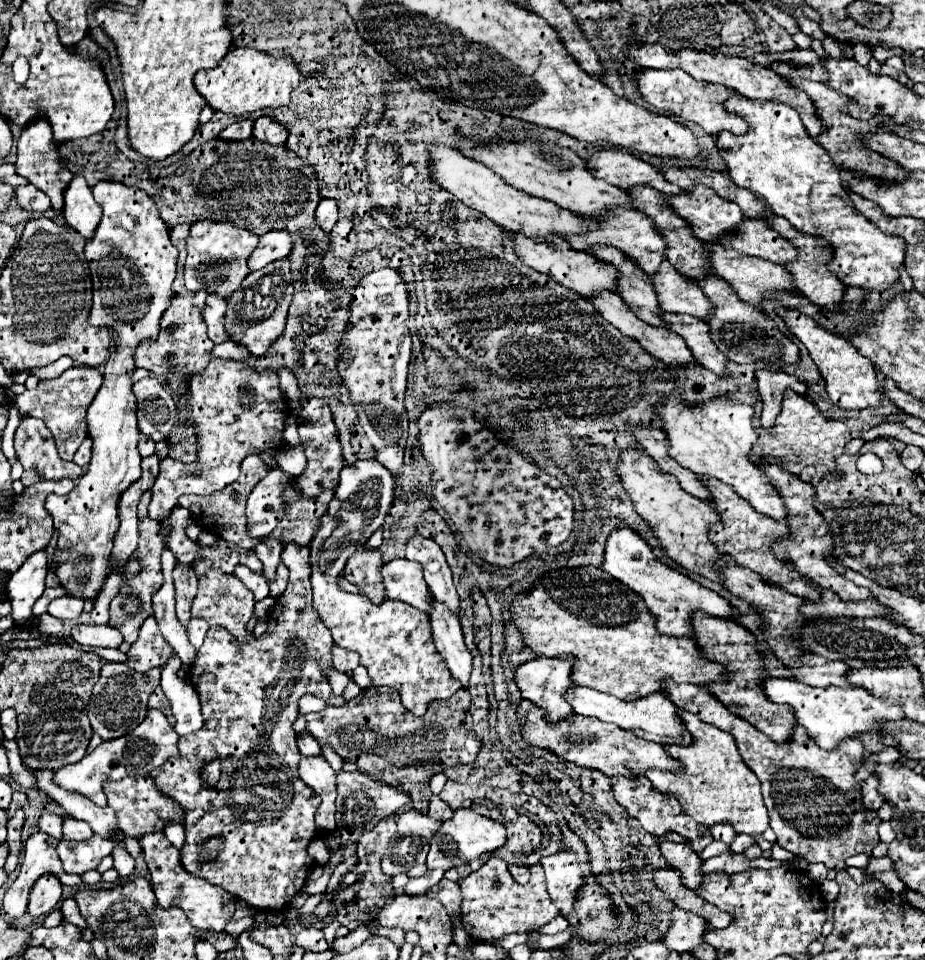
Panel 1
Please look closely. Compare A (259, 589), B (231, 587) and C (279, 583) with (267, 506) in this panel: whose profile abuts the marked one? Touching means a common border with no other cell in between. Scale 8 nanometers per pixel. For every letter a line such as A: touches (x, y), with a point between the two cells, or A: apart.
A: apart
B: apart
C: apart

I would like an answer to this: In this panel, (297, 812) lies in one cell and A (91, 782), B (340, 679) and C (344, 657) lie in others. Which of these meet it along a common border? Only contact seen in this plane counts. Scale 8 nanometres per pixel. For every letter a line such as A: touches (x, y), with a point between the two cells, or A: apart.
A: touches (171, 758)
B: touches (328, 680)
C: touches (331, 656)

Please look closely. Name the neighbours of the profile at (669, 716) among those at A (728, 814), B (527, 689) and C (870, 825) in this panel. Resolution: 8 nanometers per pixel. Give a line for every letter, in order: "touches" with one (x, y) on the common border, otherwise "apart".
A: touches (688, 731)
B: touches (568, 700)
C: touches (670, 699)

